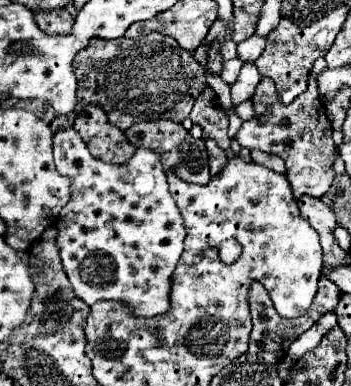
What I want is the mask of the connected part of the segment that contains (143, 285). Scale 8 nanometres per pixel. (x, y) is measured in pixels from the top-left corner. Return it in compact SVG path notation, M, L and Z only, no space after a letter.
M66 128L54 136L54 160L56 170L72 180L72 198L62 208L56 226L60 256L74 294L88 306L100 300L116 300L128 306L134 316L162 316L170 308L172 272L184 250L186 228L182 214L170 196L160 156L148 148L138 148L128 162L118 166L94 160L80 134L74 132L74 128Z

